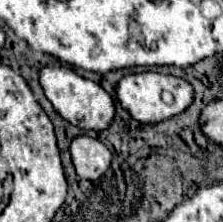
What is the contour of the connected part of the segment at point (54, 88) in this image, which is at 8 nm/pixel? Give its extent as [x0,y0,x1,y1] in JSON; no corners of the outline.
[40,66,114,132]

